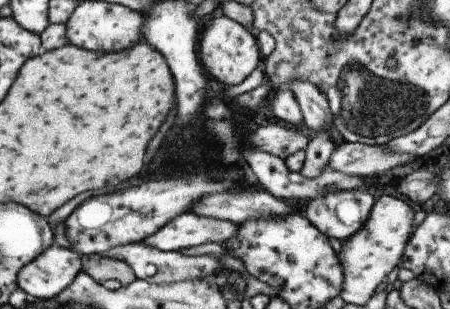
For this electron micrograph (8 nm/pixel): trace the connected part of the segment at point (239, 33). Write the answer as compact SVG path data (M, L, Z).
M215 16L200 29L199 61L211 78L219 81L225 87L243 82L251 72L261 65L262 57L259 53L256 38L249 34L243 26L225 16Z

